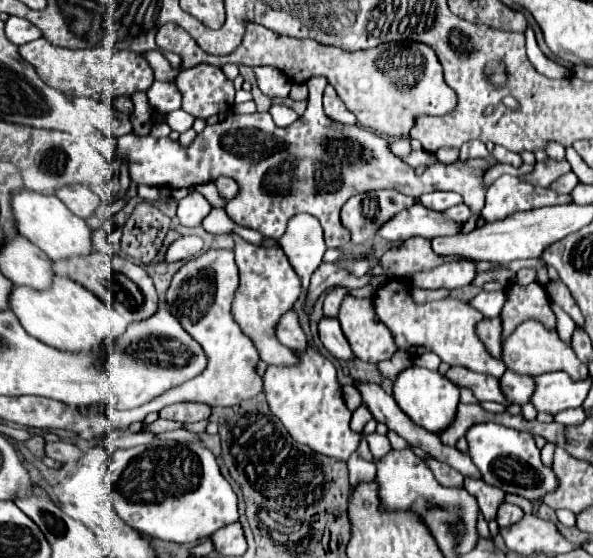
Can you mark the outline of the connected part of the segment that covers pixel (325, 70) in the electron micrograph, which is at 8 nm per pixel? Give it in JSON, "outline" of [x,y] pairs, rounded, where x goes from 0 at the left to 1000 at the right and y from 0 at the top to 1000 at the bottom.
{"outline":[[[280,41],[270,48],[263,77],[270,88],[290,91],[307,102],[300,131],[337,113],[351,113],[361,120],[398,113],[418,120],[455,116],[476,127],[492,149],[516,149],[523,138],[550,138],[580,188],[600,206],[604,220],[651,246],[688,246],[702,206],[752,206],[766,199],[766,188],[772,185],[766,163],[745,142],[745,116],[732,88],[705,73],[691,73],[691,81],[681,73],[664,73],[637,81],[631,88],[587,95],[526,70],[476,66],[442,45],[422,41],[415,48],[408,81],[395,95],[381,102],[361,102],[341,95],[341,88],[327,77],[324,66],[317,66],[307,48],[300,48],[297,41]]]}

